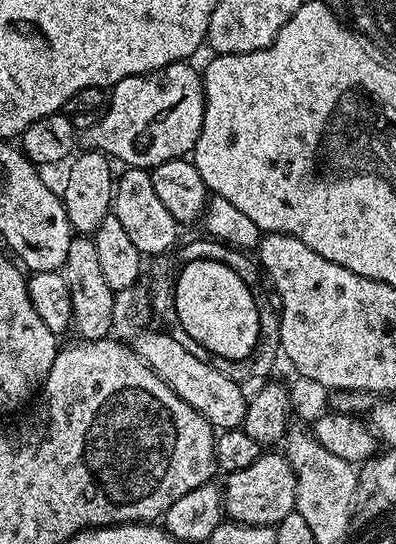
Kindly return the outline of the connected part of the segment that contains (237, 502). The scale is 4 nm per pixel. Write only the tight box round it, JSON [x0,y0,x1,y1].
[223,451,297,526]

